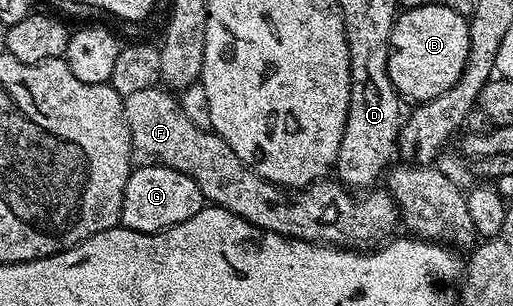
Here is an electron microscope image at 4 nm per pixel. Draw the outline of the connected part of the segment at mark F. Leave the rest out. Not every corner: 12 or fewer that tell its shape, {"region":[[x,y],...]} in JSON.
{"region":[[158,85],[124,96],[134,164],[262,231],[354,251],[398,234],[388,190],[259,177]]}

